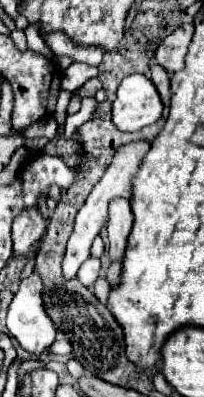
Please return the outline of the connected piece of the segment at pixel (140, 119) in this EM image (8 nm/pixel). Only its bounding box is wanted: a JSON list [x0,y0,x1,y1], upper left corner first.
[113,73,163,133]

